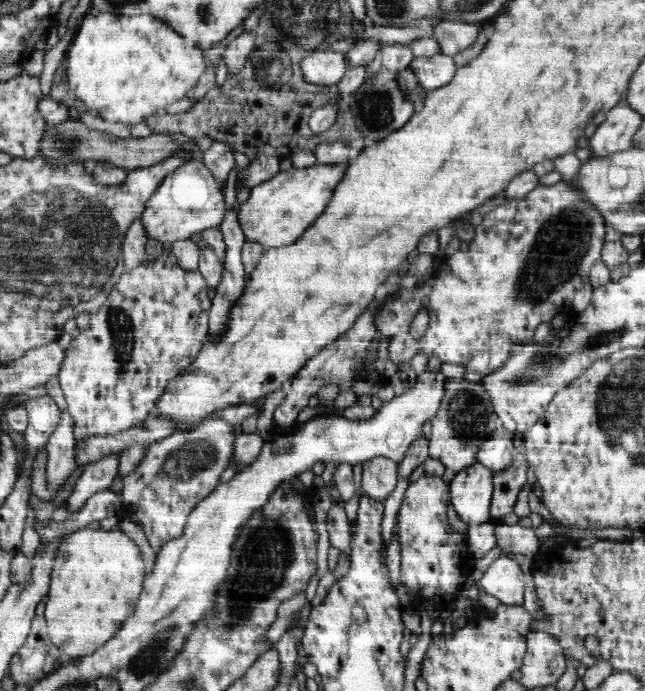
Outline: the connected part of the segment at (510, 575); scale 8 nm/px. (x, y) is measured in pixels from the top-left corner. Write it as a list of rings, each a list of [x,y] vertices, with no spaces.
[[[502,554],[488,566],[481,584],[485,592],[506,604],[524,602],[524,573],[518,562],[508,554]]]

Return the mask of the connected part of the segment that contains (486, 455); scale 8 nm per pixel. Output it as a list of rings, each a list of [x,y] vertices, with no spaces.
[[[496,428],[492,438],[484,440],[477,452],[477,461],[489,468],[492,473],[500,473],[512,464],[515,432],[504,428]]]

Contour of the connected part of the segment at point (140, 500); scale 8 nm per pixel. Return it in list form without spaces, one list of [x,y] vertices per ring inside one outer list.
[[[210,416],[144,447],[140,464],[122,479],[122,495],[126,501],[123,515],[142,527],[154,552],[160,551],[172,538],[181,536],[190,512],[216,489],[221,473],[230,466],[230,462],[236,460],[236,439],[239,432],[238,426],[227,418]]]

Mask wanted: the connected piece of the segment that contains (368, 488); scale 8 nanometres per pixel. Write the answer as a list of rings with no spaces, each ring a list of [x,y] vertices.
[[[385,456],[366,461],[358,469],[358,484],[364,494],[380,501],[394,492],[399,478],[396,463]]]

